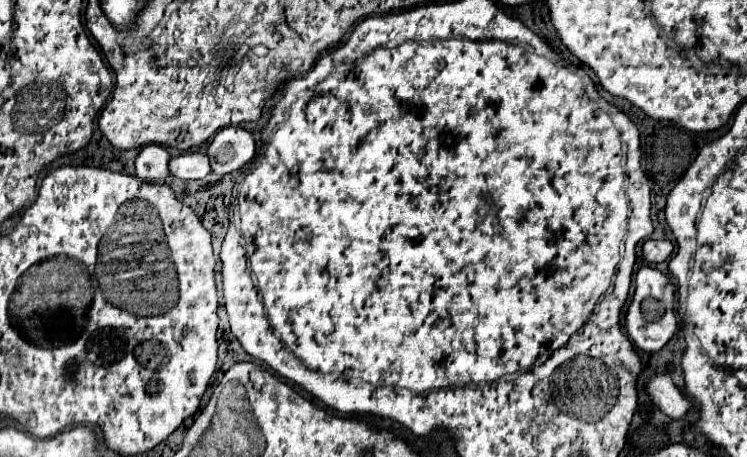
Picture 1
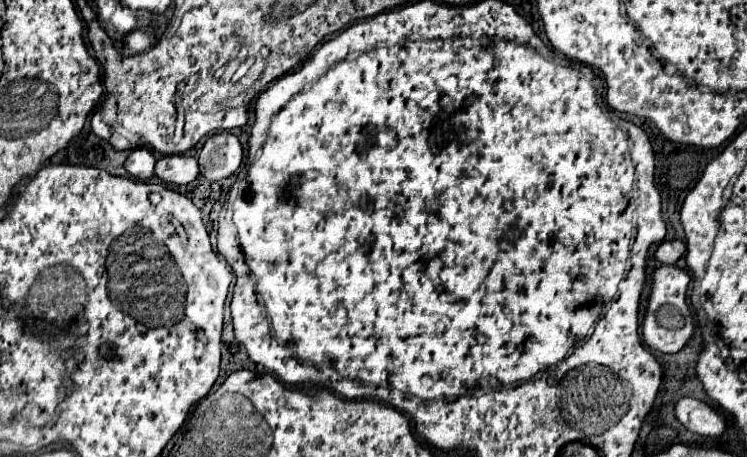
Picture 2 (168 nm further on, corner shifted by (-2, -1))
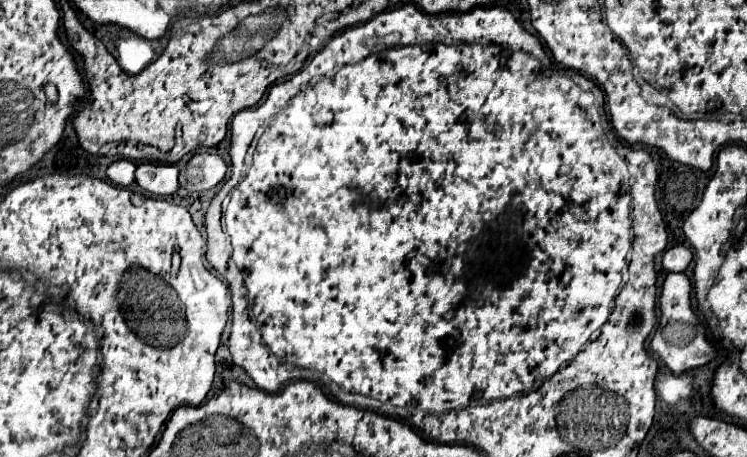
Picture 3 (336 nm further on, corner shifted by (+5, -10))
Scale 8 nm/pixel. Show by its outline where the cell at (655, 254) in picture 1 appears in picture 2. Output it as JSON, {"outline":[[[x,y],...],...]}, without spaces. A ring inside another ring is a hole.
{"outline":[[[681,240],[661,242],[659,248],[655,250],[655,258],[657,258],[661,264],[675,264],[683,254],[685,254],[685,244],[683,244]]]}

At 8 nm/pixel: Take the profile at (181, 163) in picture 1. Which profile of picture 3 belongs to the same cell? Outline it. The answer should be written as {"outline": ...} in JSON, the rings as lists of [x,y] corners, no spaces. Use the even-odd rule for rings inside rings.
{"outline":[[[142,163],[136,167],[134,181],[148,193],[170,195],[178,189],[178,169],[164,163]]]}

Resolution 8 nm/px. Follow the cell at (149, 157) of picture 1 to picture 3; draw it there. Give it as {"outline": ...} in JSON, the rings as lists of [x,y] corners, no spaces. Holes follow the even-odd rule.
{"outline":[[[118,159],[118,161],[114,161],[114,163],[106,169],[106,175],[108,175],[108,179],[110,179],[112,183],[126,187],[126,185],[134,183],[134,171],[136,171],[136,165],[134,165],[132,161],[128,161],[128,159]]]}

